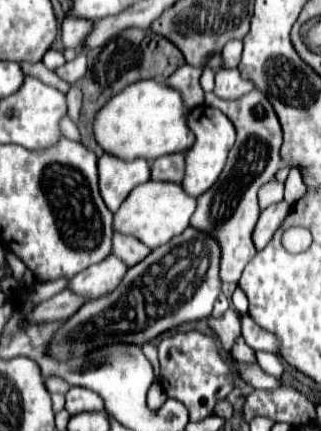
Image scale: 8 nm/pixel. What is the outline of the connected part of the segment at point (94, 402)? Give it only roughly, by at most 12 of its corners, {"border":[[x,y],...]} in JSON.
{"border":[[85,387],[67,391],[69,415],[101,411],[103,399]]}

